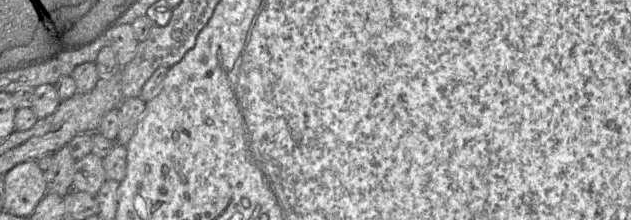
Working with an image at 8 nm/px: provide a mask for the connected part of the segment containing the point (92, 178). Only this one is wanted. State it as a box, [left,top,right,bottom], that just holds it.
[73,153,106,195]

